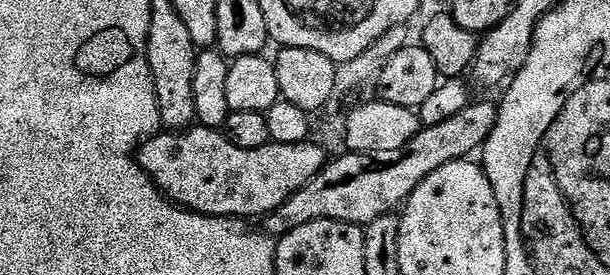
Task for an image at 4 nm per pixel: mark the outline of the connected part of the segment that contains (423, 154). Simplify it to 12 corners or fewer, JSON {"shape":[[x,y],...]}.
{"shape":[[472,102],[400,150],[347,151],[265,217],[281,238],[317,220],[365,226],[473,157],[497,103]]}

